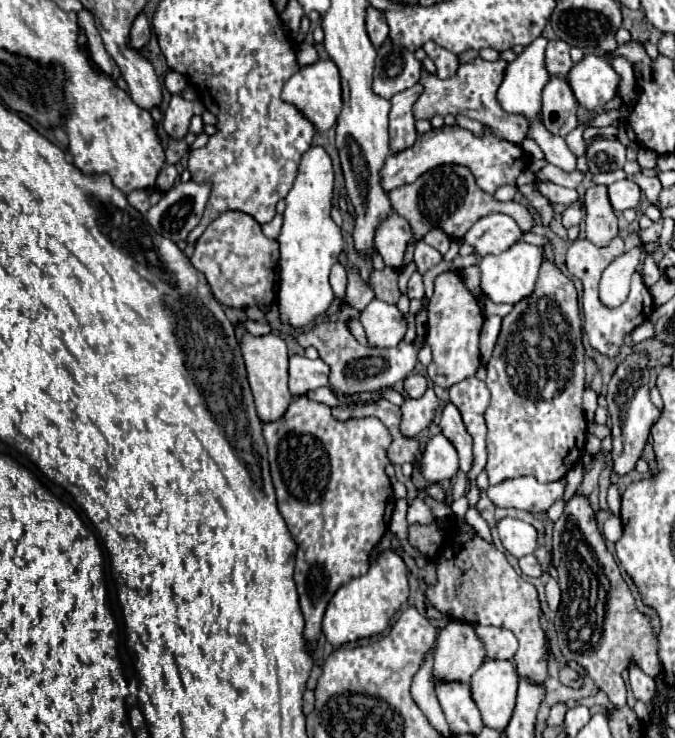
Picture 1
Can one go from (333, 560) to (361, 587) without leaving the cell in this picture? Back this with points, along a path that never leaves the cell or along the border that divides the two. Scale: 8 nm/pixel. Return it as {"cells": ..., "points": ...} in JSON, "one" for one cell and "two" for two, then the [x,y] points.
{"cells":"two","points":[[322,632],[323,615],[335,591],[341,585],[351,581],[351,579],[365,575],[371,564]]}

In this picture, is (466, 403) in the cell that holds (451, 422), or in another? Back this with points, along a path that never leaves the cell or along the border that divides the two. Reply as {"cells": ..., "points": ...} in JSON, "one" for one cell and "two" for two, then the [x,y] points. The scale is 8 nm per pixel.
{"cells":"two","points":[[450,403],[461,412],[463,423],[465,423],[467,431],[473,436],[474,461],[472,471],[469,471],[468,476]]}

